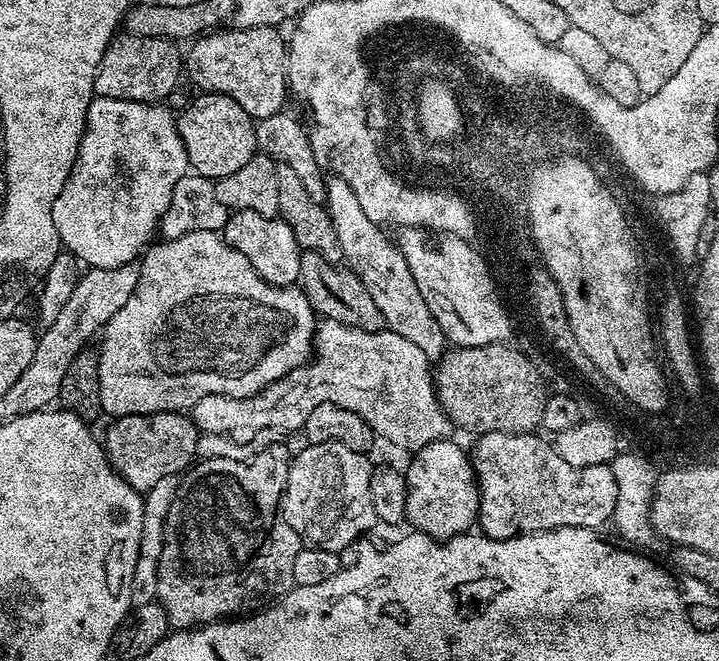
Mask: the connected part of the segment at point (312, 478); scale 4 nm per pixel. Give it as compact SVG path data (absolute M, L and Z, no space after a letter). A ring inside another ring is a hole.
M342 442L308 444L297 456L295 453L291 457L284 496L280 499L280 516L283 524L290 526L307 547L338 553L344 547L355 545L356 539L377 523L374 506L370 506L370 478L374 464L368 459L365 453L350 450L350 446L342 446Z

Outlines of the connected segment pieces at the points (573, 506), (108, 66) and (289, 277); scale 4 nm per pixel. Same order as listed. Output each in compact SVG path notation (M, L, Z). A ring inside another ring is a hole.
M485 432L475 437L476 445L470 448L470 459L472 468L476 472L476 485L480 487L480 515L478 517L478 528L483 535L494 538L495 540L505 540L506 538L514 538L526 534L526 530L534 530L535 528L545 528L551 524L562 523L582 523L589 521L597 521L598 519L606 519L610 516L612 507L616 504L616 498L622 494L620 483L618 482L611 463L608 460L599 460L594 464L583 464L582 466L574 466L562 462L562 458L558 458L558 454L548 445L547 439L536 437L536 434L527 432Z
M127 34L113 36L106 46L106 54L102 54L98 74L92 83L93 93L143 104L167 101L180 76L182 80L182 52L176 48L179 47L173 41L162 38L138 38Z
M254 210L233 211L222 235L225 242L234 250L238 250L238 254L242 254L242 258L246 258L246 262L250 262L250 266L266 282L286 288L299 281L302 249L294 238L294 232L284 220L275 216L254 214Z

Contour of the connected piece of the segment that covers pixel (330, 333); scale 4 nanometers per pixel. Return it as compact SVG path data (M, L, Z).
M321 319L314 337L314 355L308 363L300 368L290 370L278 382L266 386L252 396L207 396L190 409L190 417L197 432L206 434L222 434L232 439L245 441L248 437L267 432L296 432L304 427L306 418L318 406L342 406L346 410L354 410L358 418L370 425L373 433L380 436L388 444L396 448L405 448L408 454L414 454L422 446L435 440L445 439L454 425L442 410L436 398L434 376L430 369L430 358L414 342L402 338L397 332L381 330L367 332L361 328L351 328L342 322Z

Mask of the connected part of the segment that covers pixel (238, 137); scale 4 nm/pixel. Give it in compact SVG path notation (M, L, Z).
M200 92L193 104L184 108L184 113L179 113L176 121L176 135L179 136L182 146L188 155L188 167L195 175L204 176L207 180L218 181L226 174L234 174L234 170L246 166L250 158L257 155L258 149L255 142L256 125L252 117L234 102L234 98L226 98L226 94L217 92Z

